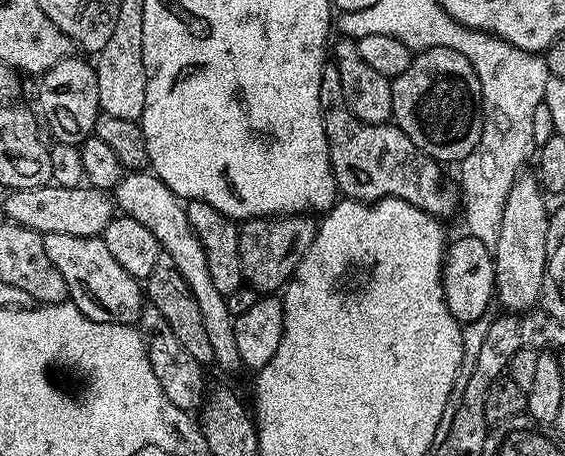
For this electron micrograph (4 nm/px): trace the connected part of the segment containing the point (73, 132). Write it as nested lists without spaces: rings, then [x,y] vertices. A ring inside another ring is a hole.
[[[78,57],[62,59],[57,61],[57,65],[43,72],[38,83],[39,107],[37,106],[37,111],[46,130],[47,127],[51,130],[51,139],[56,143],[78,145],[92,138],[95,122],[101,114],[97,97],[97,73],[94,66]]]

